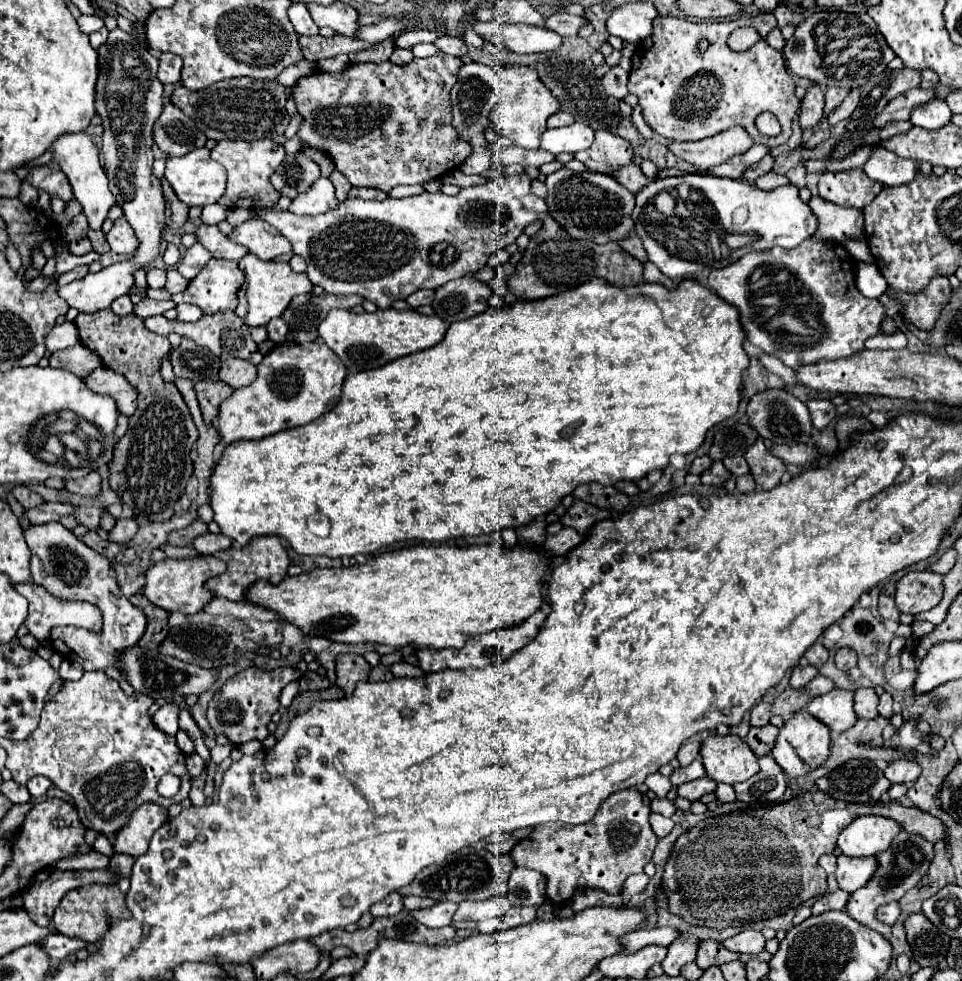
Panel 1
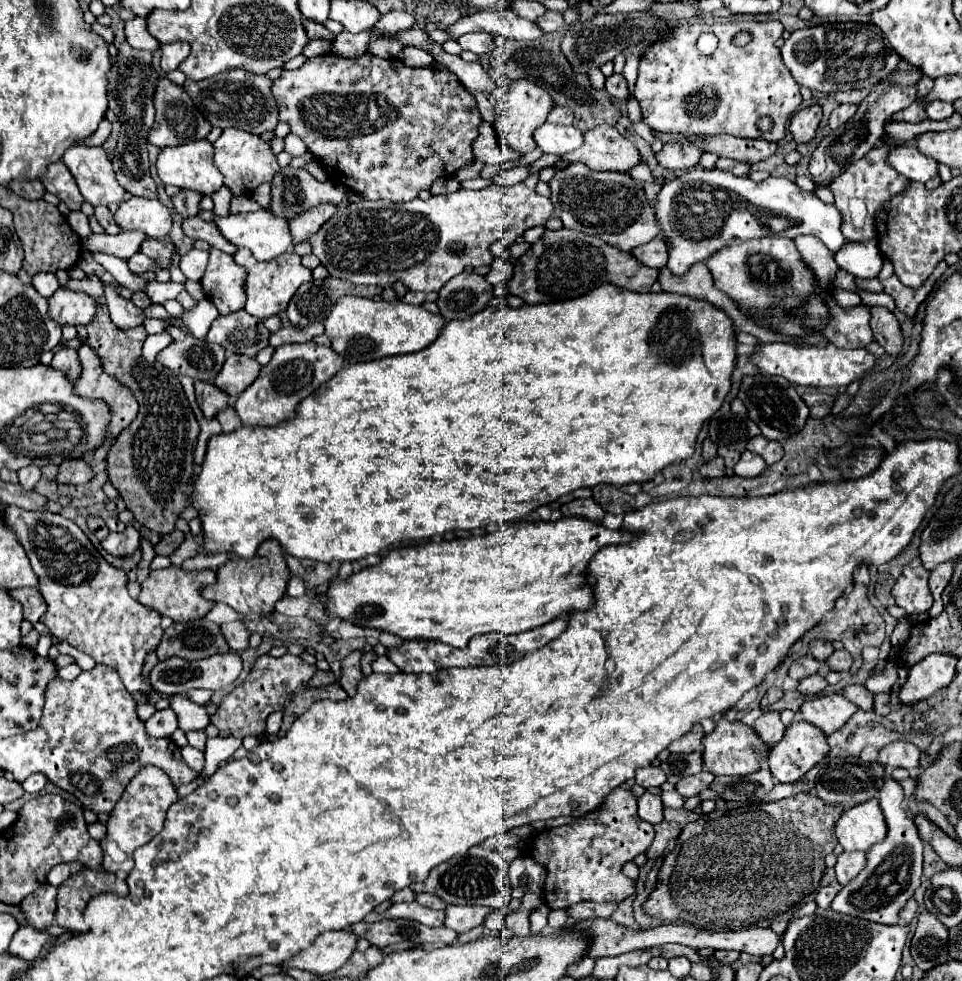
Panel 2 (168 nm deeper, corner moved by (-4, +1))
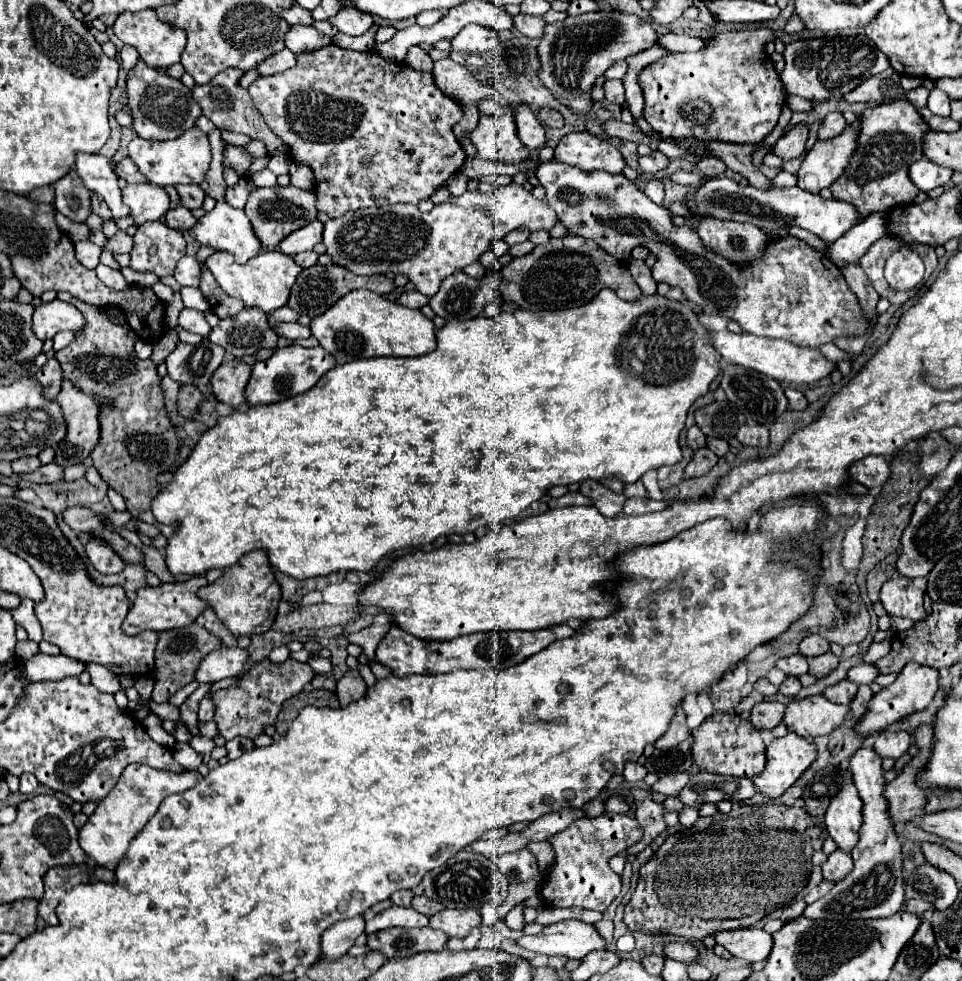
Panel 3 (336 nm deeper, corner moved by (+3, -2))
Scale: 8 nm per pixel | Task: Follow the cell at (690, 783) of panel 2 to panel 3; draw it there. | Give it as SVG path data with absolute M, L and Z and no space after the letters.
M694 766L688 774L684 774L684 772L668 774L668 776L660 778L656 784L652 784L652 786L650 786L650 790L652 790L652 792L666 794L666 796L676 796L676 794L684 788L684 784L690 780L690 776L692 776L692 774L696 774L696 772L698 772L698 768Z

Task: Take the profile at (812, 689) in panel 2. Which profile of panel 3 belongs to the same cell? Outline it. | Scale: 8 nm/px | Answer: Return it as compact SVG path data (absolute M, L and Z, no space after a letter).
M786 676L786 680L780 684L780 694L784 694L784 696L796 696L800 688L802 688L802 684L800 684L798 678Z

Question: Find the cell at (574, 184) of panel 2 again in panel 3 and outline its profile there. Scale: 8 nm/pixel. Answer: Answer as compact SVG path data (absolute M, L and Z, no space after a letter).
M540 162L536 176L546 188L546 200L570 234L594 240L608 254L628 260L632 248L648 246L656 256L652 278L680 288L684 298L708 314L736 320L744 332L782 338L796 346L818 348L840 336L862 336L870 322L858 298L850 292L838 266L796 236L766 244L760 260L734 264L702 244L696 230L674 226L668 208L654 204L624 174L580 170L564 162Z

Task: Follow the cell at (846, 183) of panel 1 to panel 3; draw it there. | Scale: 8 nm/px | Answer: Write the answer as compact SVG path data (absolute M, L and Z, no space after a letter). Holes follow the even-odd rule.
M894 100L890 104L864 110L852 124L858 130L860 148L848 160L844 174L830 186L836 200L846 200L858 208L864 216L872 212L884 212L896 206L910 204L920 192L908 176L908 168L914 160L924 156L924 134L930 130L926 120L908 100ZM868 144L868 162L864 160L864 146Z

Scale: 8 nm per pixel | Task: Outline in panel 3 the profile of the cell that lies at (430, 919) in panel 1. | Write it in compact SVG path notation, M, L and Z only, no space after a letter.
M392 906L392 908L376 914L374 918L366 920L366 934L376 934L376 932L392 928L392 926L406 926L406 928L428 926L428 916L416 912L414 908Z

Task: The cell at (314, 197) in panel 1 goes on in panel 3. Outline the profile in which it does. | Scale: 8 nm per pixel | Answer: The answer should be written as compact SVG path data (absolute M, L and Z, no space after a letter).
M314 220L310 222L308 226L304 226L302 230L296 230L292 232L290 236L286 236L282 240L282 246L278 246L284 254L288 256L294 256L294 254L300 254L300 252L306 252L306 250L312 250L320 240L322 240L322 222Z

